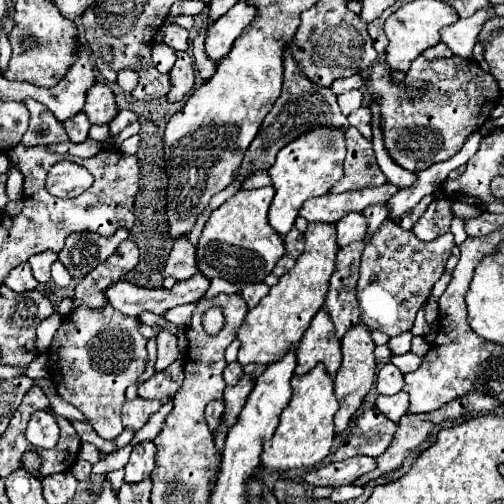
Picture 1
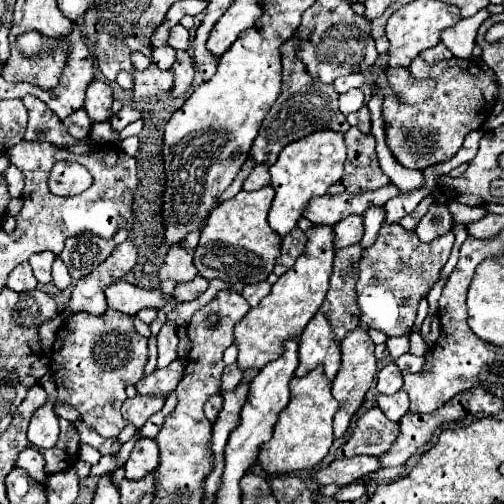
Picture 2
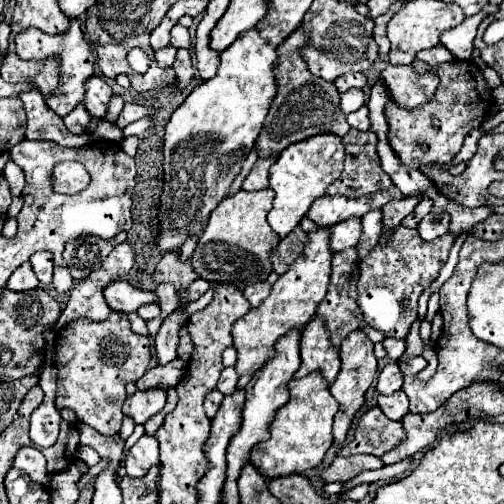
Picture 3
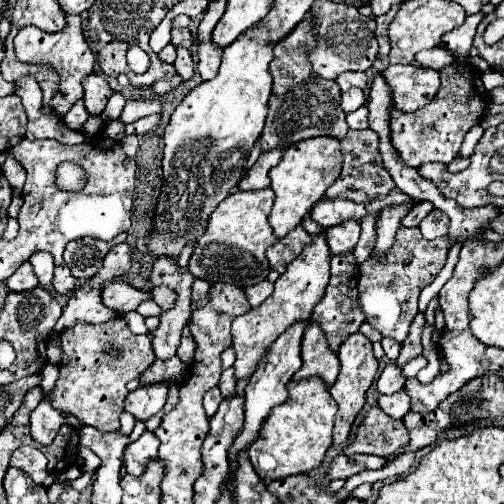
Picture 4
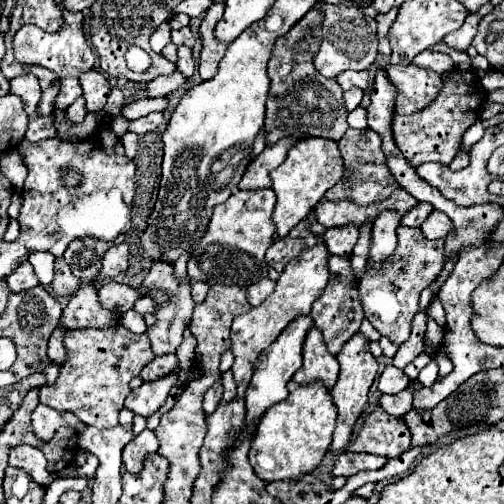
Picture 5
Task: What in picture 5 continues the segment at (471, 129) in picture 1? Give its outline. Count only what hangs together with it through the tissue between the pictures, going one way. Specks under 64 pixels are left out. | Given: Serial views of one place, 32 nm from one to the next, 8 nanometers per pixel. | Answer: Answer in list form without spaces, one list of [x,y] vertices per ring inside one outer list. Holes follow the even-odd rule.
[[[452,68],[452,72],[446,72],[442,76],[442,90],[436,96],[428,108],[410,114],[410,116],[398,116],[394,114],[392,120],[392,134],[394,142],[400,148],[402,156],[410,166],[420,166],[424,162],[440,162],[440,164],[450,164],[452,158],[460,150],[460,140],[464,132],[480,118],[478,112],[486,102],[486,92],[480,84],[480,76],[476,74],[474,68],[458,72]],[[468,110],[472,116],[468,116]]]

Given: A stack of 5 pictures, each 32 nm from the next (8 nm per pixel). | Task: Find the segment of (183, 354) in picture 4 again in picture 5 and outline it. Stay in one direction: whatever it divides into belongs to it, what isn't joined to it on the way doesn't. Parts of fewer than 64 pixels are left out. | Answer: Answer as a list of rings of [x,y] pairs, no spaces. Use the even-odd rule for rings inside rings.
[[[188,328],[184,330],[184,340],[180,344],[180,348],[176,350],[176,356],[180,360],[180,368],[182,370],[188,370],[192,366],[192,360],[194,360],[194,348],[196,348],[196,340],[192,338],[192,334],[188,332]]]

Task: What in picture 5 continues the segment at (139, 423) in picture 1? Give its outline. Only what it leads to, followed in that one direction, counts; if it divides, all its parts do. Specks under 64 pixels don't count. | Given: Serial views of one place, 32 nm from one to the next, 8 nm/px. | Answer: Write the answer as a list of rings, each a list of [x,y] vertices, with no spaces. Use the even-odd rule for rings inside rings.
[[[168,374],[168,376],[158,378],[154,382],[144,382],[140,388],[134,388],[128,394],[124,406],[128,410],[132,410],[134,414],[148,418],[148,416],[152,416],[154,412],[158,412],[162,408],[162,404],[168,398],[170,388],[176,382],[178,382],[178,376],[176,374]]]

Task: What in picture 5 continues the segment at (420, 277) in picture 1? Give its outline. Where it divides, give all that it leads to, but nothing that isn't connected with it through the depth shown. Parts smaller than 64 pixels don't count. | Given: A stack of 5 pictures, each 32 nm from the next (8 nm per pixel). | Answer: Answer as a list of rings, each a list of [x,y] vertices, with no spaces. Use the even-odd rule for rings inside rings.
[[[400,226],[396,234],[398,244],[394,254],[386,258],[382,264],[374,266],[366,264],[366,272],[358,282],[358,292],[368,322],[382,336],[390,338],[394,344],[404,344],[410,336],[412,318],[418,312],[418,296],[426,286],[430,286],[438,278],[446,260],[444,260],[444,238],[426,240],[420,228],[408,228],[408,226]]]

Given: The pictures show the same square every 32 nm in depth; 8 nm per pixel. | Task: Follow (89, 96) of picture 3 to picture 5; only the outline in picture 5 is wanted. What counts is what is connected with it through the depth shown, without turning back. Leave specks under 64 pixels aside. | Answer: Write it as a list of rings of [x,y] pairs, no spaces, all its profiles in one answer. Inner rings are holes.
[[[90,70],[80,76],[80,84],[86,98],[88,112],[100,112],[110,96],[110,84],[100,70]]]

